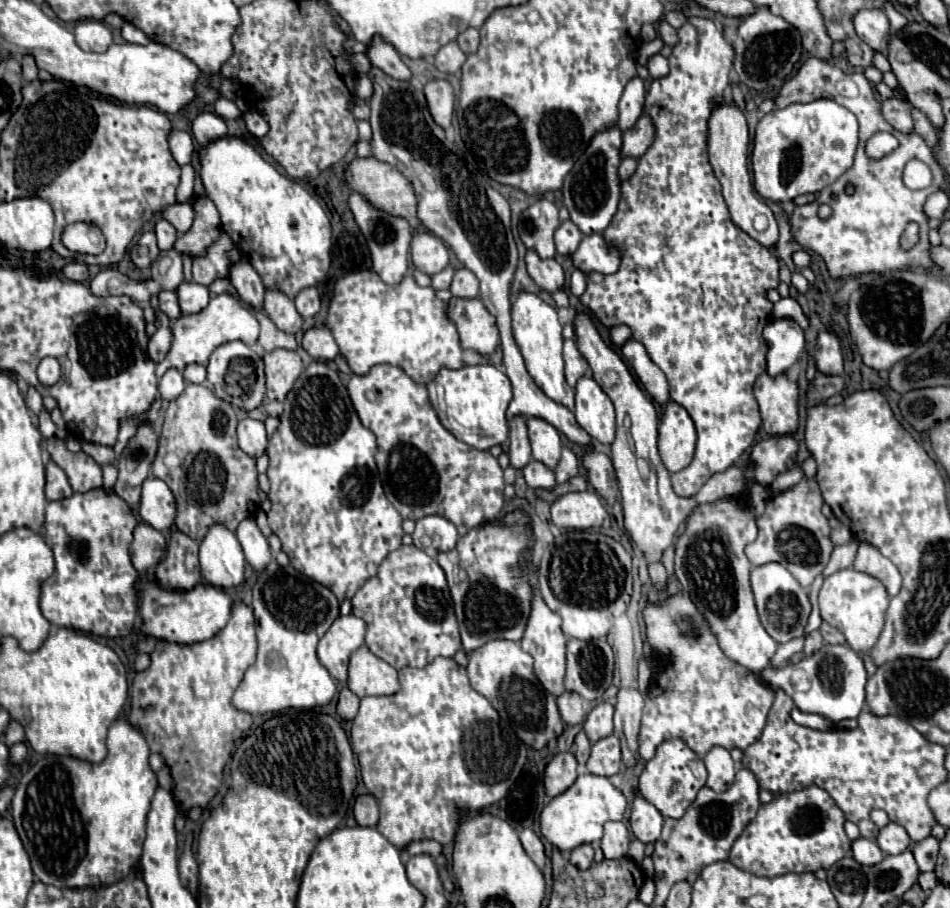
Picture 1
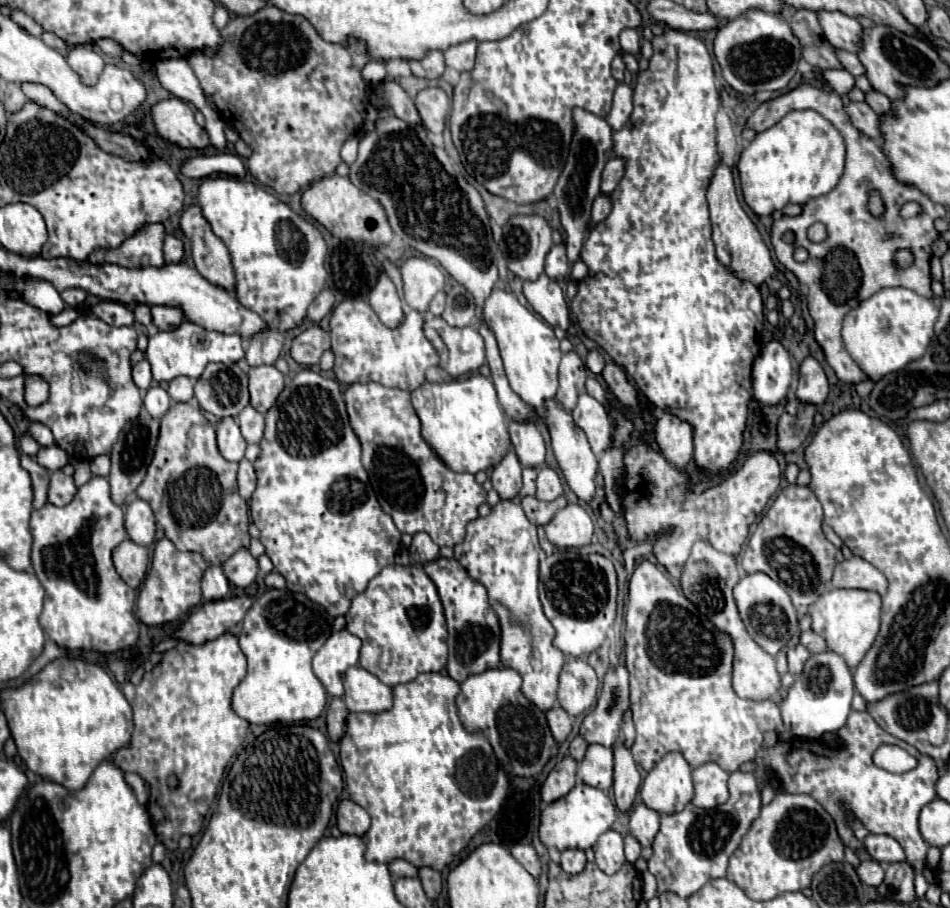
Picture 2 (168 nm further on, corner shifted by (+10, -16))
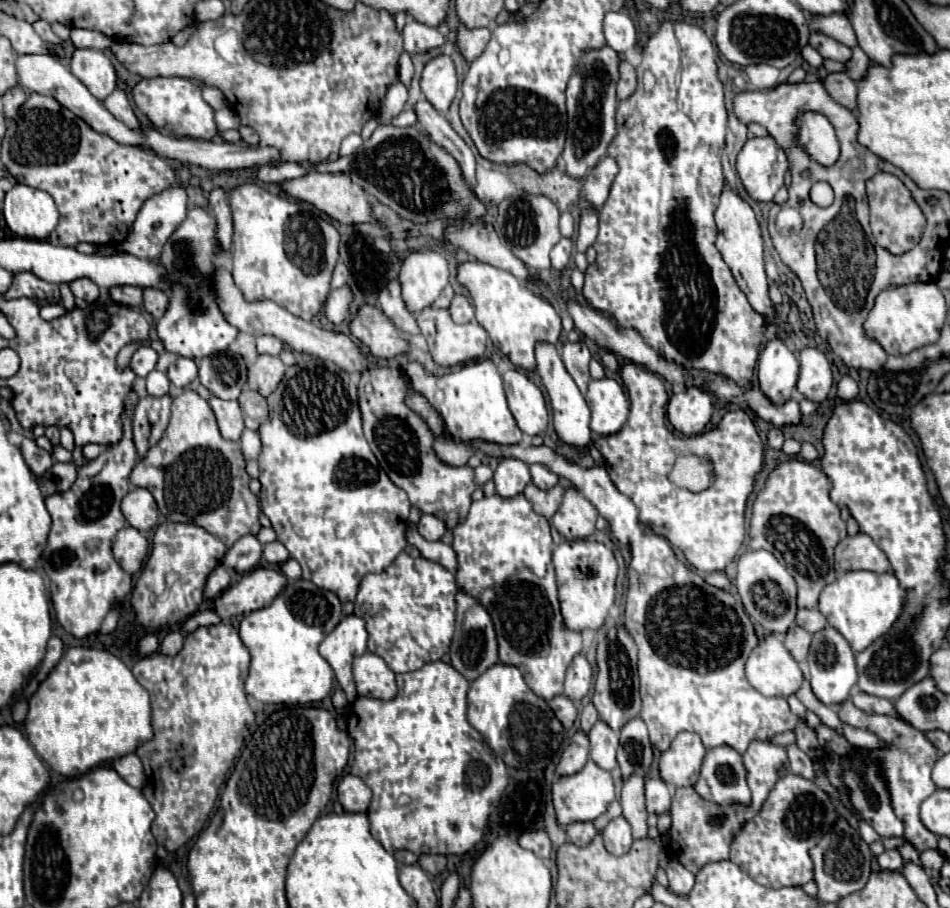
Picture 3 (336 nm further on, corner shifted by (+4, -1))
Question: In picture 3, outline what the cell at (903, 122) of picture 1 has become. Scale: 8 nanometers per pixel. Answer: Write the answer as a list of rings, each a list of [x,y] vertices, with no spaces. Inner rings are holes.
[[[829,73],[825,79],[821,79],[821,83],[835,103],[851,111],[857,109],[857,85],[845,73]]]

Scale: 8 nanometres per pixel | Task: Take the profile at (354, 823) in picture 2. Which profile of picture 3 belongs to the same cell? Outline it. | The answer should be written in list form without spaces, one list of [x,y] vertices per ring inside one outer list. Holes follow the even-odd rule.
[[[349,773],[349,775],[343,775],[343,779],[337,785],[337,799],[345,811],[363,813],[369,807],[371,789],[363,783],[361,777],[355,777]]]

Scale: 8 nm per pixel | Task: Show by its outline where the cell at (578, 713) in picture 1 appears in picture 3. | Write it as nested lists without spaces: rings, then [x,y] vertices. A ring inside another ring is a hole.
[[[563,681],[563,693],[561,693],[559,697],[553,697],[553,699],[549,701],[549,705],[551,705],[555,717],[559,717],[559,721],[563,723],[563,727],[565,727],[565,729],[571,729],[571,725],[573,725],[573,721],[575,721],[575,717],[577,717],[577,709],[575,709],[573,701],[565,695],[564,688],[565,681]]]

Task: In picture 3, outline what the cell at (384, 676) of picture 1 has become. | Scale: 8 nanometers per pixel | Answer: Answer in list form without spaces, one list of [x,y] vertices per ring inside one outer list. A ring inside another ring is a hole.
[[[363,653],[353,661],[353,677],[357,683],[357,693],[371,699],[393,699],[397,695],[395,673],[387,663],[373,653]]]

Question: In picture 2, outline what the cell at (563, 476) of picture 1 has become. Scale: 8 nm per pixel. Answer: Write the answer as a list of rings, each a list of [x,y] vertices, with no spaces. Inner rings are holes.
[[[543,466],[537,476],[537,498],[551,502],[561,494],[563,494],[563,484],[559,480],[559,474],[553,468]]]

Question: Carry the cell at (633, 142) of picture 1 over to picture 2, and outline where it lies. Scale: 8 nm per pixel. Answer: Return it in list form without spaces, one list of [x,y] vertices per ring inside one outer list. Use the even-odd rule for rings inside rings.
[[[613,156],[613,158],[607,162],[605,170],[603,170],[601,192],[603,192],[603,194],[611,194],[611,192],[617,188],[619,180],[623,178],[623,174],[625,174],[625,160]]]

